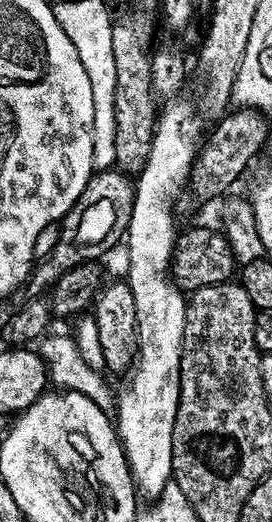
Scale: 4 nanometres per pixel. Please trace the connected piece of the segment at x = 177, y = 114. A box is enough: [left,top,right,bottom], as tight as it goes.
[115,99,203,498]

